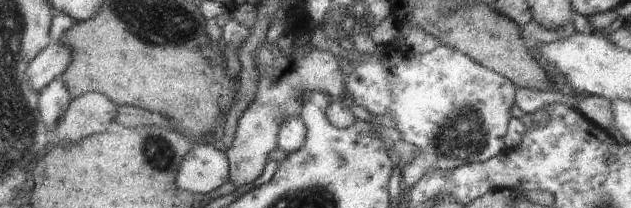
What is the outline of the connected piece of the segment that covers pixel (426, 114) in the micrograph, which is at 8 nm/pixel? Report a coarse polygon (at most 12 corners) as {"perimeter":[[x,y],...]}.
{"perimeter":[[447,45],[343,62],[429,172],[506,150],[513,80]]}

